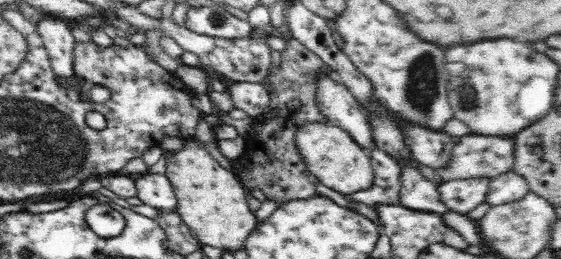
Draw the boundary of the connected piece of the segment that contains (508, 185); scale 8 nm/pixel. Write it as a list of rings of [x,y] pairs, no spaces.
[[[510,170],[491,179],[486,202],[490,205],[508,203],[520,199],[529,192],[528,182],[520,173]]]

